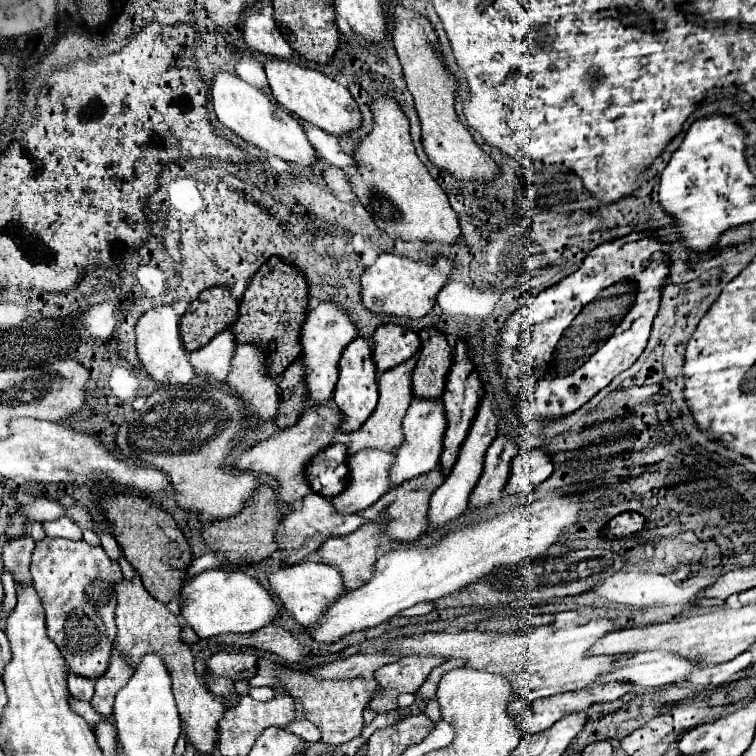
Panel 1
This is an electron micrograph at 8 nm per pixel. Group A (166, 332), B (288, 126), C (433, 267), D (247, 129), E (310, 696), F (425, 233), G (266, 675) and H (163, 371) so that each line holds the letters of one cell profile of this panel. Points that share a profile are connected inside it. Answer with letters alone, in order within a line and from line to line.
A H
B D
C
E G
F

